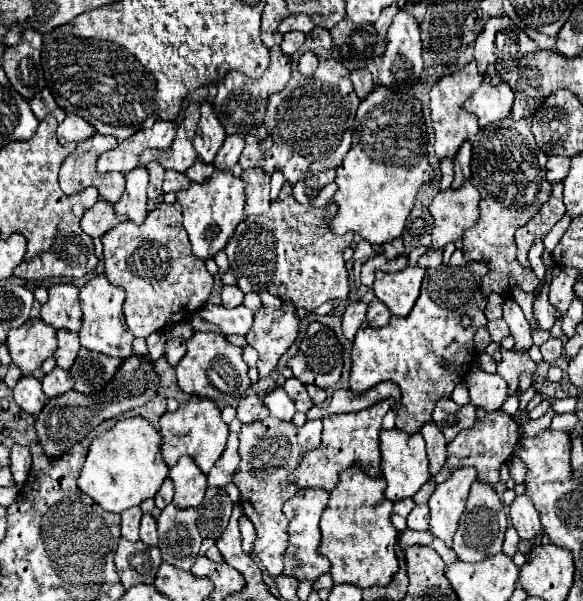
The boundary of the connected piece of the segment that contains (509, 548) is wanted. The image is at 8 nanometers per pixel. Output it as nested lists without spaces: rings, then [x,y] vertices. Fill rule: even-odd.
[[[508,528],[508,530],[506,530],[506,540],[504,540],[502,552],[512,558],[512,556],[516,554],[516,550],[518,550],[518,548],[516,548],[516,546],[518,546],[518,540],[520,540],[520,538],[518,538],[516,530],[514,530],[514,528]]]

